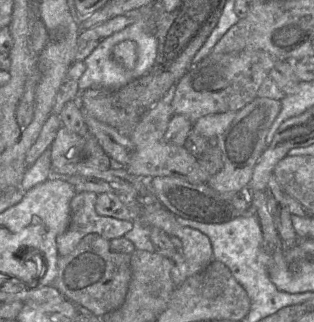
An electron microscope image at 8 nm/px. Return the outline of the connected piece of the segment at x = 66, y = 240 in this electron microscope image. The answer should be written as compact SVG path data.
M76 193L70 202L71 216L67 229L57 237L59 256L71 253L89 234L98 234L107 240L124 237L134 223L97 214L95 205L98 194Z

